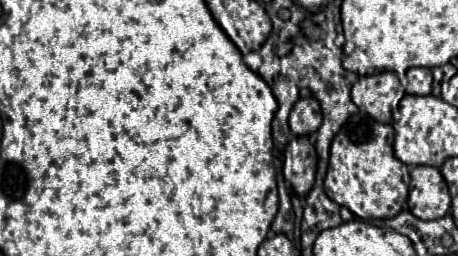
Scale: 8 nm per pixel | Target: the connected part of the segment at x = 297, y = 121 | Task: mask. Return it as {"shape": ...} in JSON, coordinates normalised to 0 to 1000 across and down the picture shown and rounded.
{"shape":[[[683,379],[653,387],[631,449],[635,520],[648,535],[675,535],[675,527],[692,520],[701,465],[705,465],[705,449],[701,449],[701,410],[692,402],[692,387],[683,387]]]}

